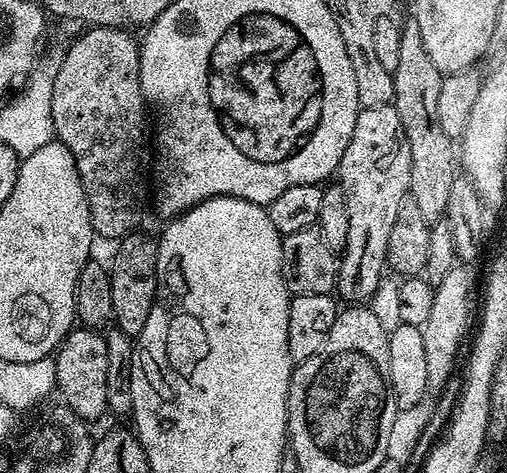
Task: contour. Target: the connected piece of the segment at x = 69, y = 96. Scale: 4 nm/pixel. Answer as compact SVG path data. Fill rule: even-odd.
M94 26L83 30L83 33L62 53L60 69L57 70L56 81L53 82L52 118L54 139L65 145L69 154L73 154L73 162L77 162L77 174L81 178L81 186L85 190L85 202L89 202L91 227L96 237L104 236L107 240L118 242L124 236L140 227L139 219L143 216L143 199L149 196L149 105L143 99L141 78L139 77L139 45L140 41L131 37L130 31L121 28L97 28Z

